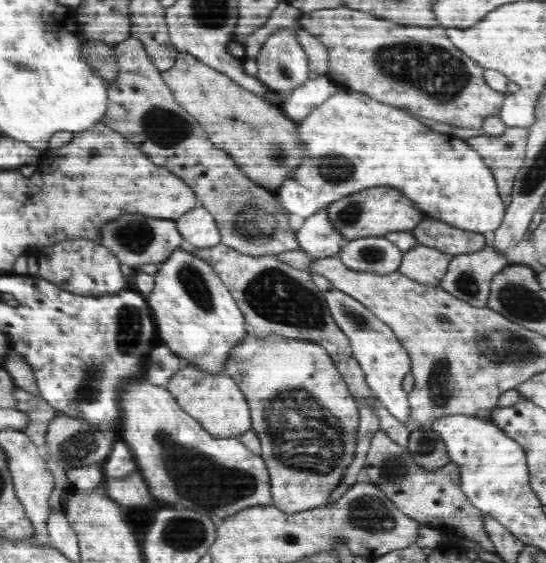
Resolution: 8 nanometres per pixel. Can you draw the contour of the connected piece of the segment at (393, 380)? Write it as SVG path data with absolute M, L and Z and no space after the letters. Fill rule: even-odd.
M319 273L312 275L315 285L326 298L334 321L350 338L351 349L365 374L367 385L373 390L375 397L394 415L395 419L408 425L407 418L411 414L408 402L409 393L403 389L402 381L405 375L413 371L413 359L407 353L406 348L398 340L394 330L381 318L375 317L374 312L367 309L367 306L363 305L361 301L331 285L323 275L319 275Z

